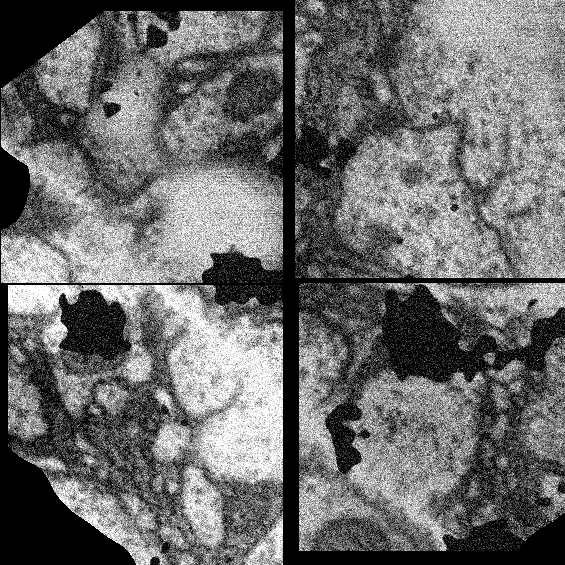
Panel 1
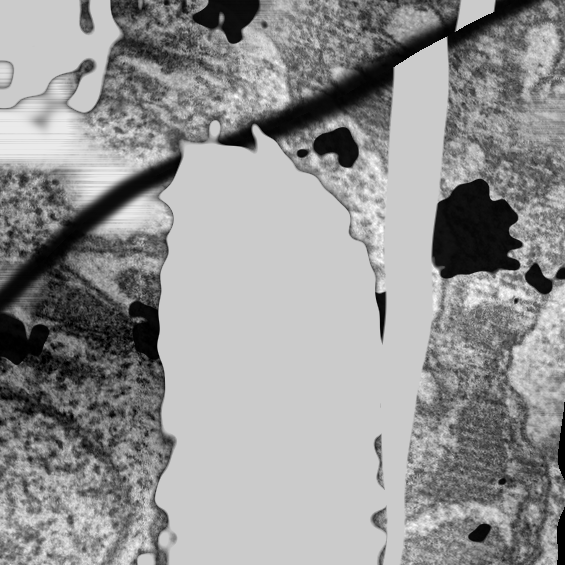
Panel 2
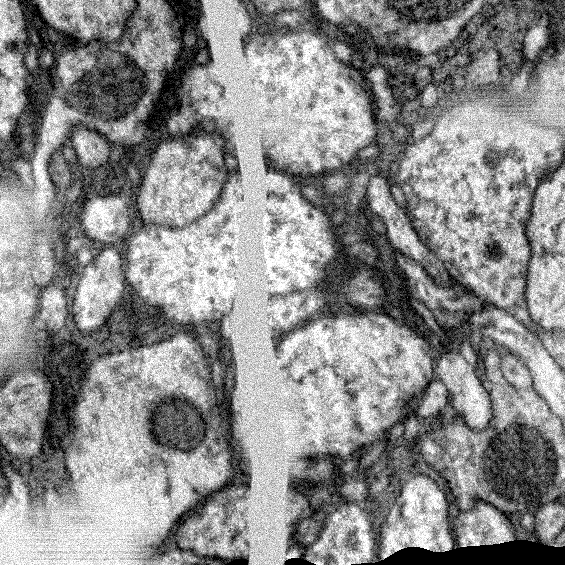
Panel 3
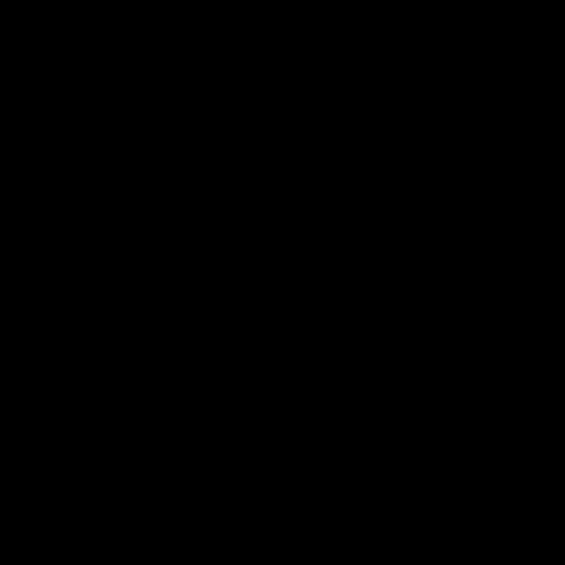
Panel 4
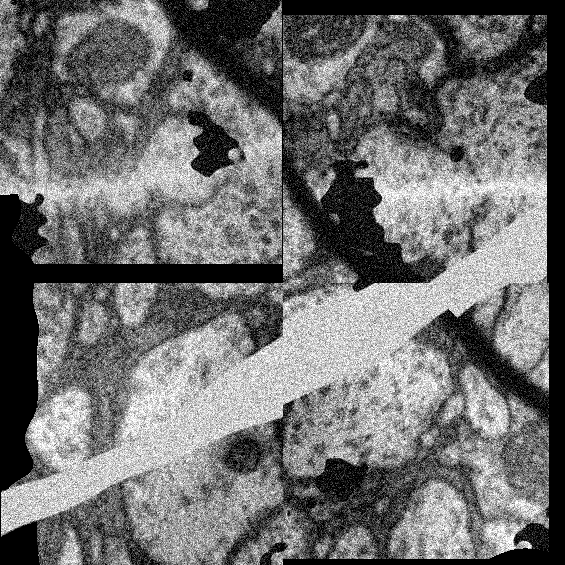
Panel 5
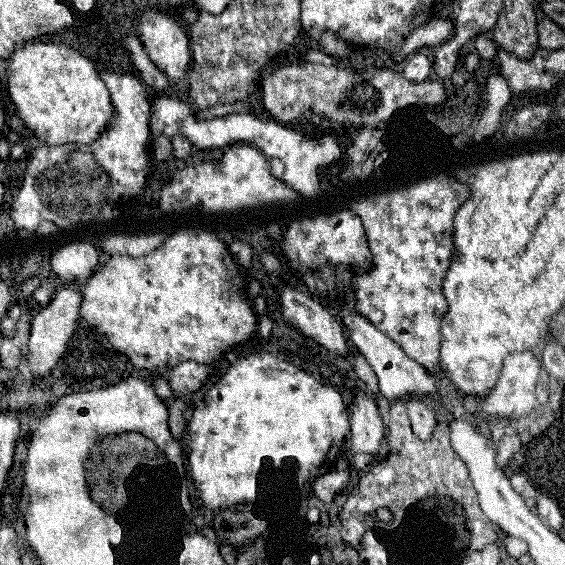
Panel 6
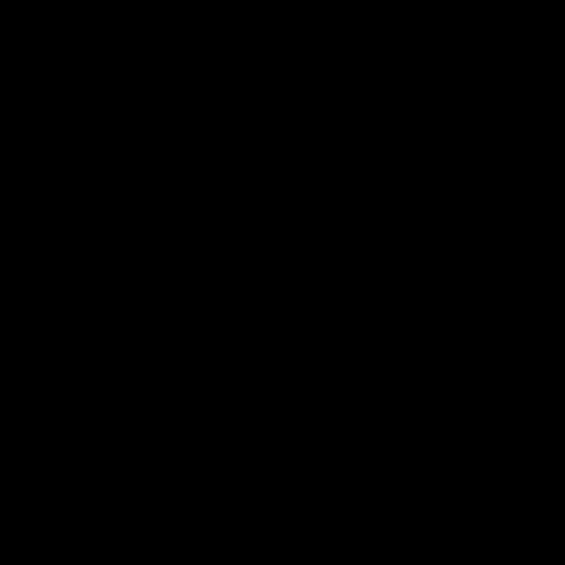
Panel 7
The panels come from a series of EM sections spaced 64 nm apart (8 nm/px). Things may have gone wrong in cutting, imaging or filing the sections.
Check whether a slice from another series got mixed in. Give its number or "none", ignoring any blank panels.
2

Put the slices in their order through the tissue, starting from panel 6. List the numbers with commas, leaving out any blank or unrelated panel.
6, 1, 3, 5

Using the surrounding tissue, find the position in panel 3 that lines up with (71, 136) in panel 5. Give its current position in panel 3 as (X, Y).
(74, 162)

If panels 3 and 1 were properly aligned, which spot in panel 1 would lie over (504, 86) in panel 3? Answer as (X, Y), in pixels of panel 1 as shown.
(375, 114)

